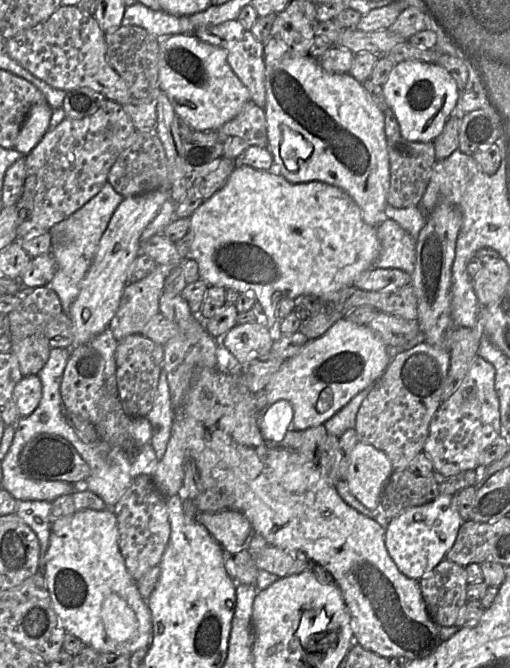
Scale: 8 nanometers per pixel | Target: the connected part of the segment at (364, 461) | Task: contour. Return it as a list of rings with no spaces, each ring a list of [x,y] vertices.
[[[358,442],[350,453],[345,481],[363,506],[377,511],[383,489],[393,472],[391,461],[384,452]]]

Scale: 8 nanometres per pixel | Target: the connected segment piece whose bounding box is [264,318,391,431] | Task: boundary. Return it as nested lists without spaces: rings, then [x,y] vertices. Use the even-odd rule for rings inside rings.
[[[341,318],[321,337],[310,340],[298,354],[285,360],[264,388],[266,406],[281,400],[291,404],[293,421],[283,430],[304,431],[323,425],[352,398],[379,380],[390,362],[389,348],[367,325]]]

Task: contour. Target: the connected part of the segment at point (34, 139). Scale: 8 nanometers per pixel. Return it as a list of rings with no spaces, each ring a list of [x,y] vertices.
[[[47,102],[33,106],[15,141],[17,151],[27,155],[42,140],[49,129],[52,112]]]

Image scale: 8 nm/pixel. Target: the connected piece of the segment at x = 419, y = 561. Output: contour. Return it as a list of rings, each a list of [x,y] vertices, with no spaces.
[[[443,495],[427,504],[407,509],[389,521],[385,528],[385,546],[399,571],[419,581],[445,559],[464,522],[457,508],[456,495]]]

